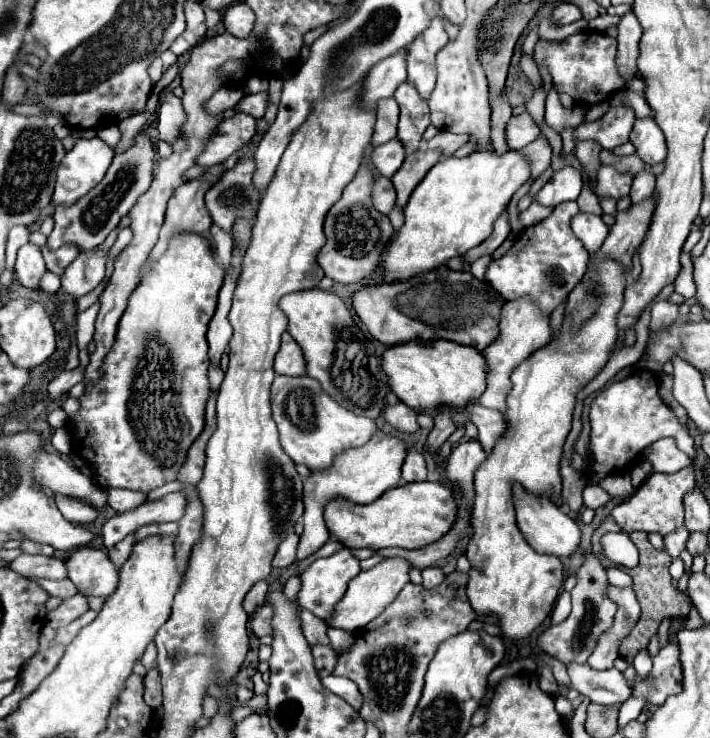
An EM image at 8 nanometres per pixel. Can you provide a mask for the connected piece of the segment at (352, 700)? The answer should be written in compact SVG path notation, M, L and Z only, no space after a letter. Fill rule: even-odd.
M330 674L330 676L322 678L322 684L324 684L330 692L334 692L336 696L344 698L354 710L360 710L360 708L362 708L362 694L358 692L356 684L354 684L350 678L332 676L332 674Z

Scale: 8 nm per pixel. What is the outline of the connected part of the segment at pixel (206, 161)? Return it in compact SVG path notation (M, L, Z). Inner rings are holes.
M238 112L236 116L224 120L218 126L218 132L210 136L210 144L206 144L206 152L198 158L200 166L216 166L226 158L242 150L256 132L256 118L250 114Z

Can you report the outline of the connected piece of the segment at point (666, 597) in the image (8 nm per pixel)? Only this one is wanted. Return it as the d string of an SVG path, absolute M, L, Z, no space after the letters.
M632 532L630 540L640 550L640 562L636 568L630 568L630 570L626 568L626 574L630 574L634 580L634 592L636 592L636 598L642 606L642 616L640 616L638 624L632 628L632 632L620 642L618 650L620 650L620 656L626 660L634 658L640 650L644 650L648 646L650 638L656 634L656 630L664 618L686 618L690 614L690 608L692 608L692 600L684 592L680 592L678 588L672 586L672 576L668 572L672 556L666 550L654 548L648 542L646 532Z

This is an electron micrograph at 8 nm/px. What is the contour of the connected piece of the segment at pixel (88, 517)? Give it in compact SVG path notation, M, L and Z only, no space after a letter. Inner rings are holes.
M56 494L56 506L62 512L62 516L66 516L66 520L72 520L76 524L86 524L96 518L96 508L92 508L84 502L78 502L70 496Z

